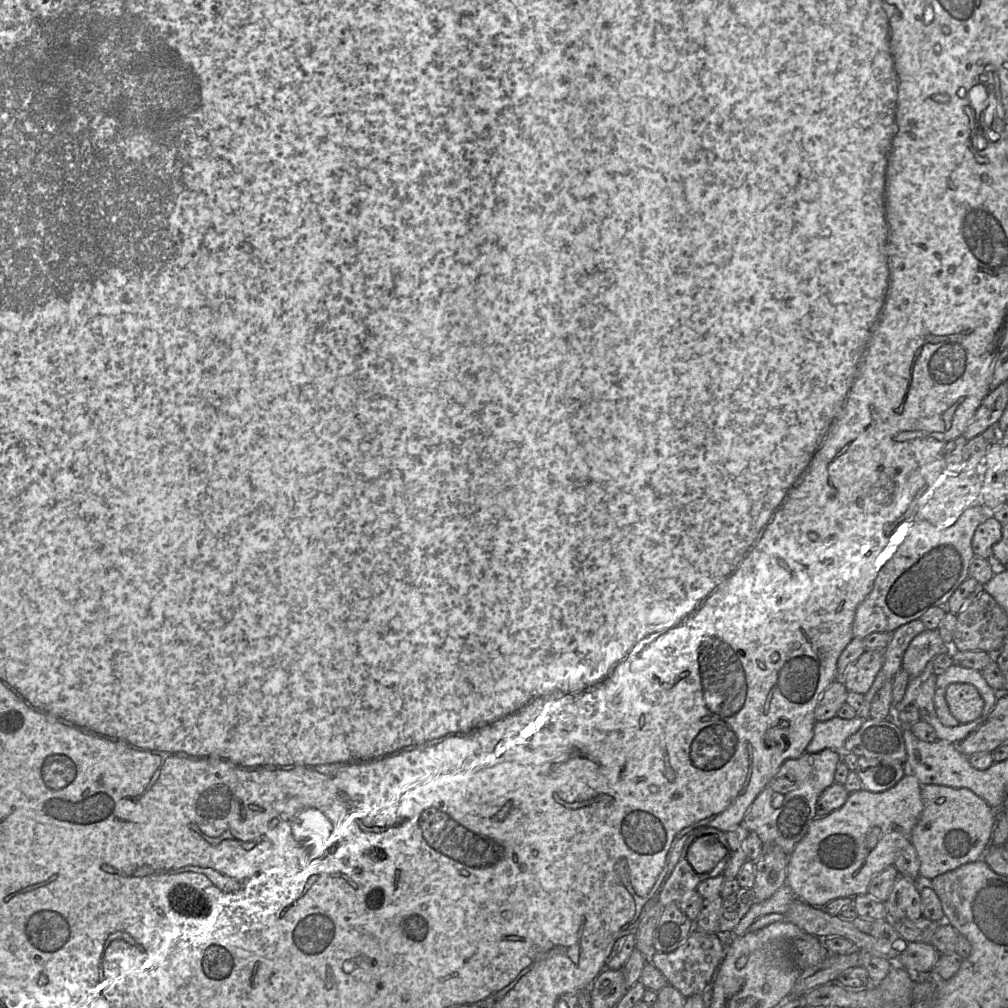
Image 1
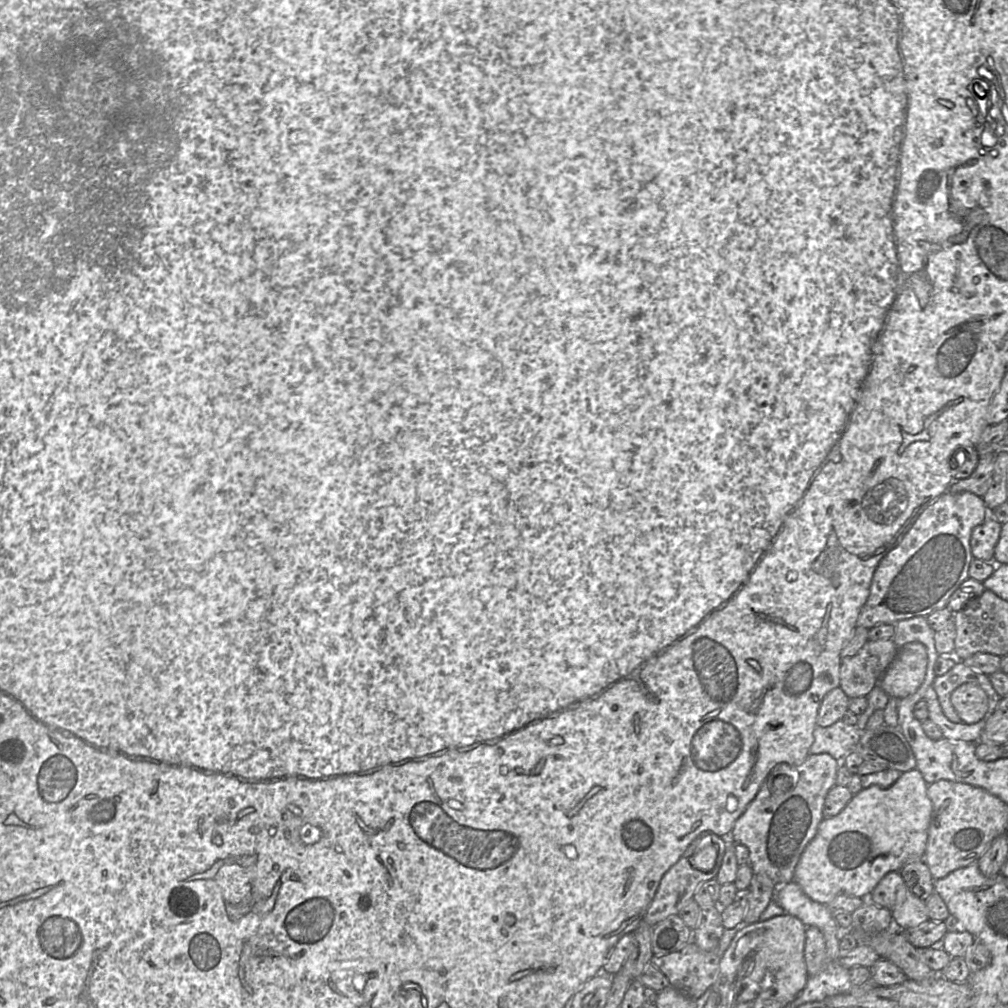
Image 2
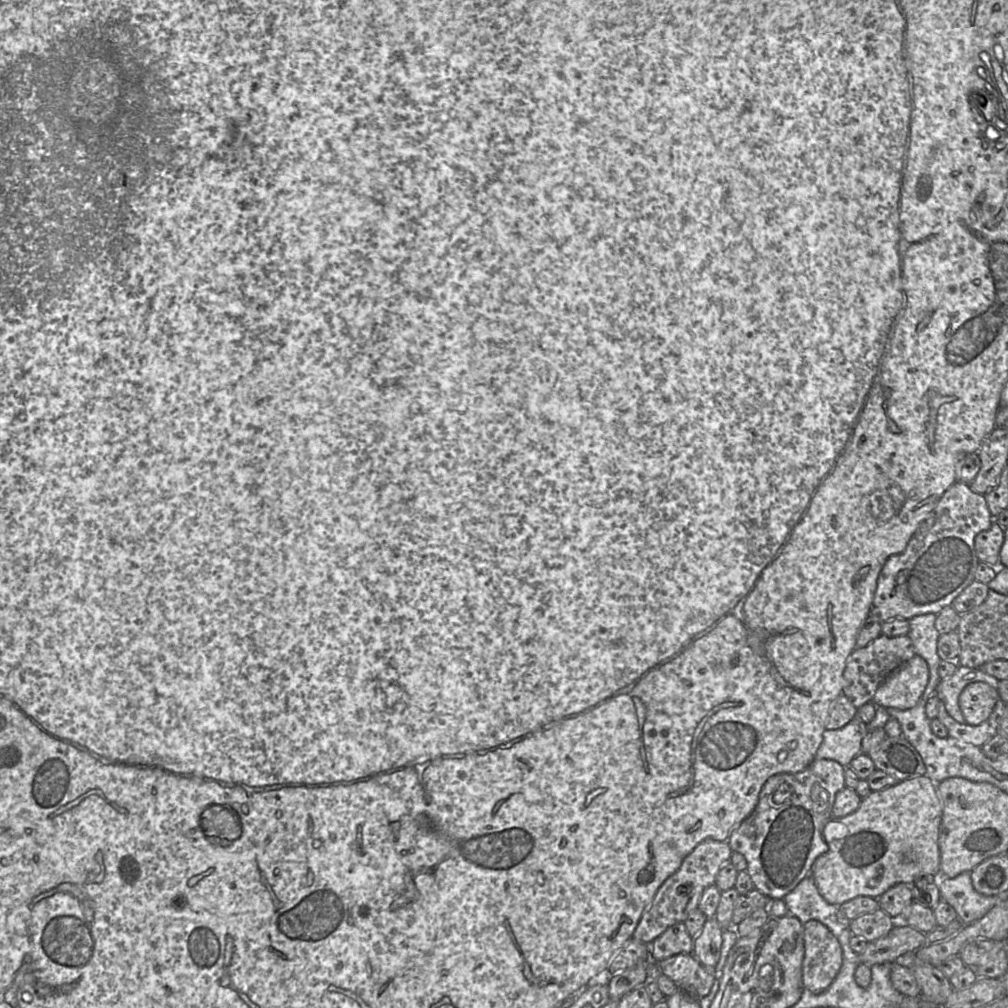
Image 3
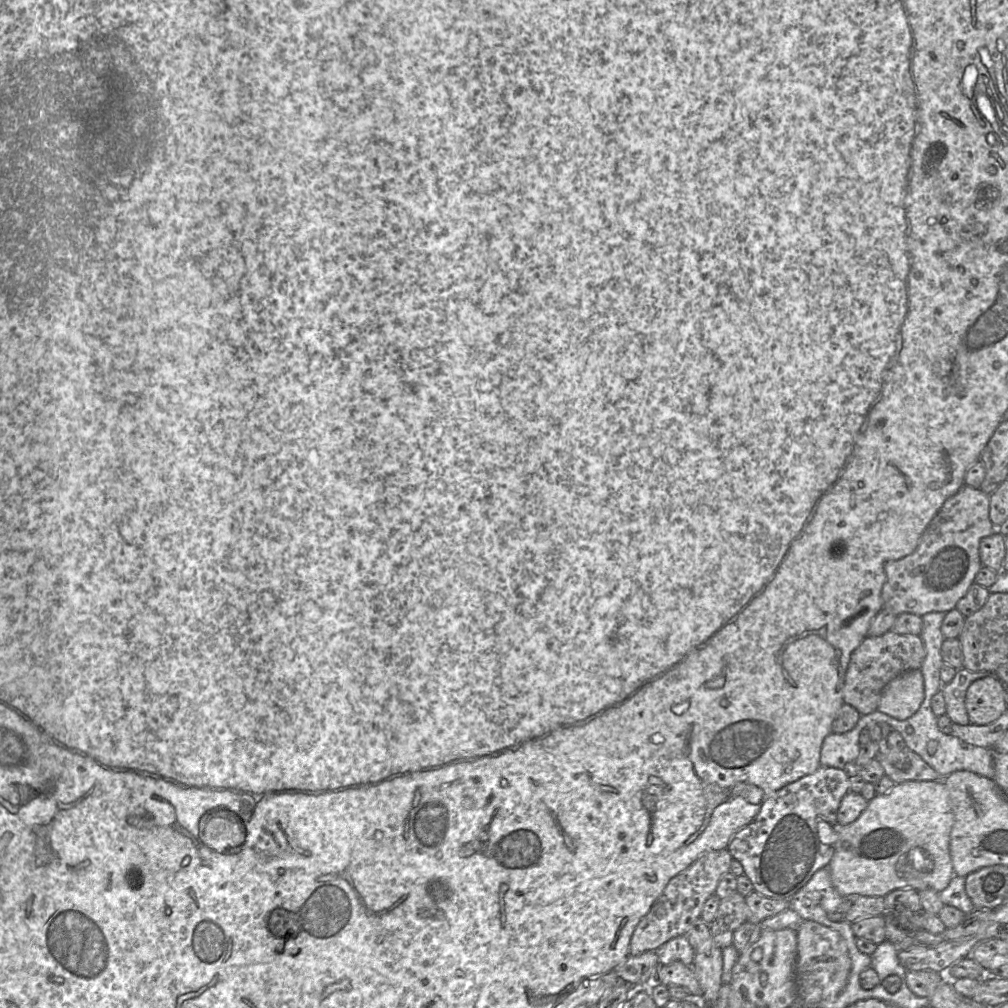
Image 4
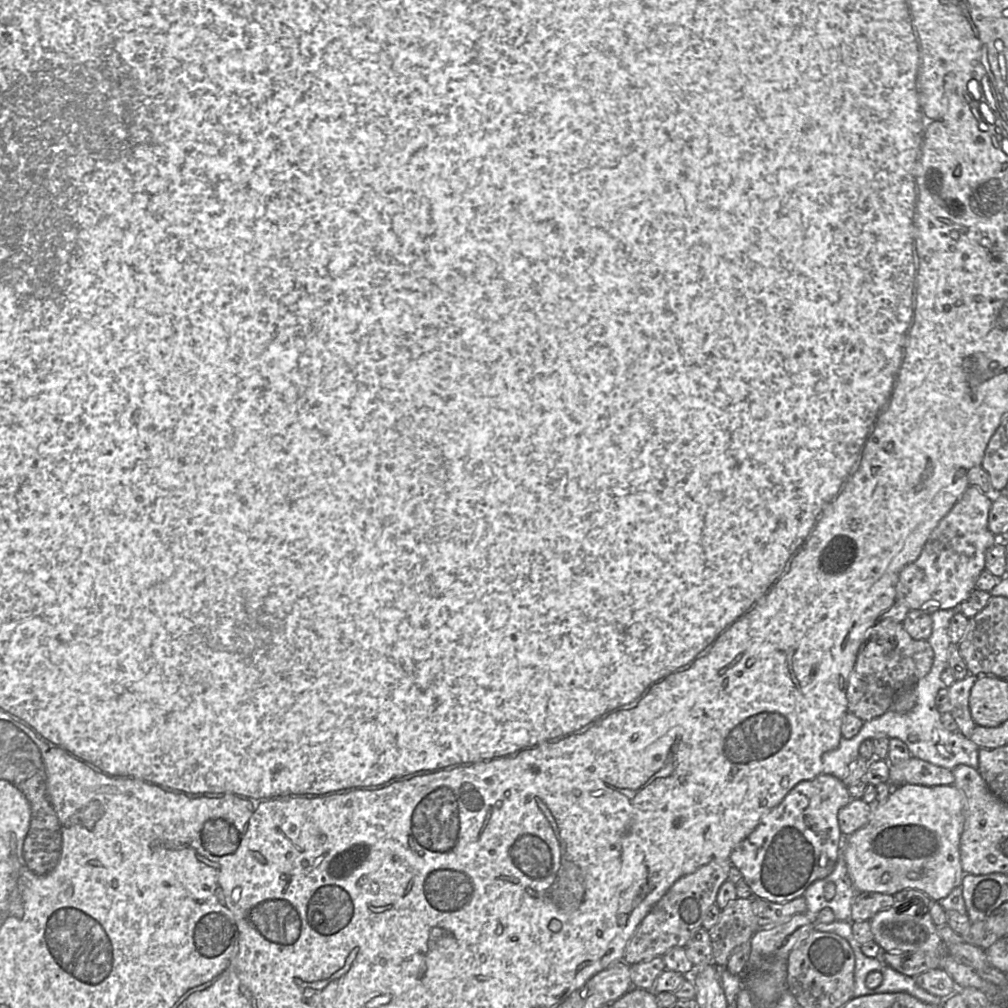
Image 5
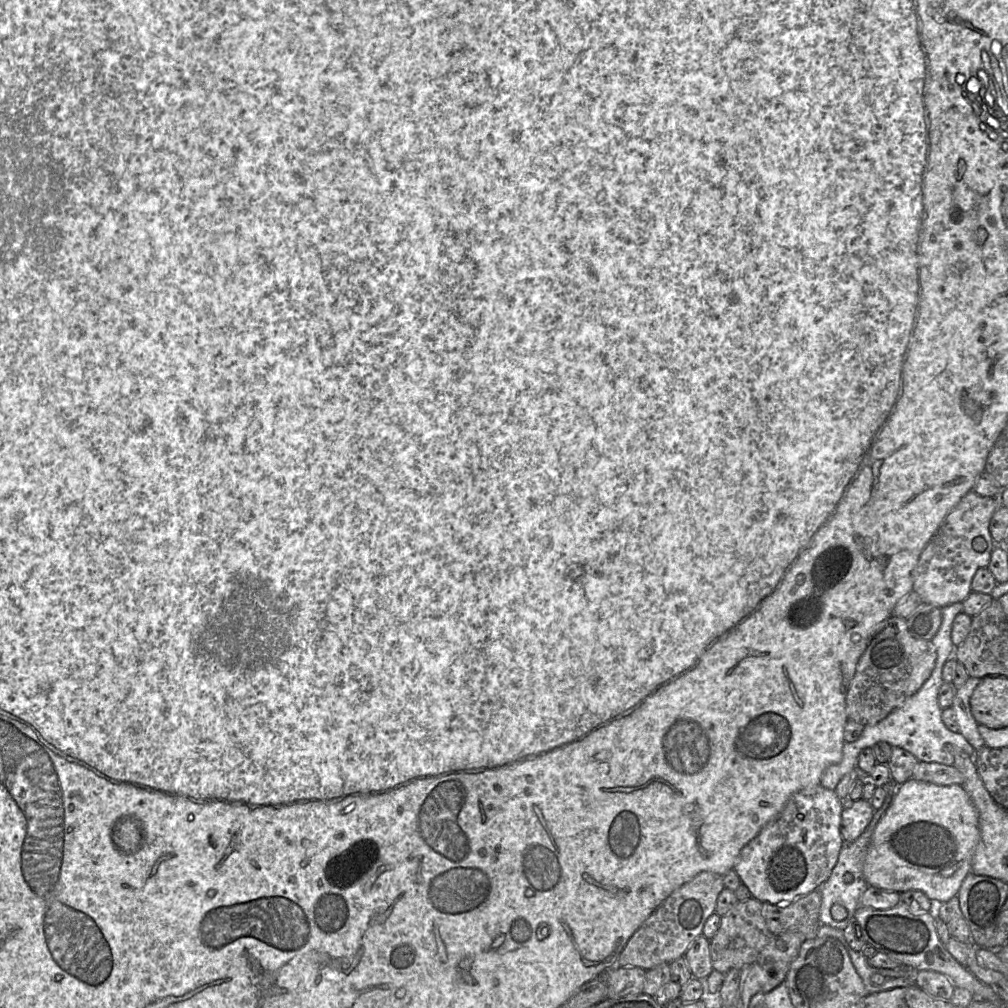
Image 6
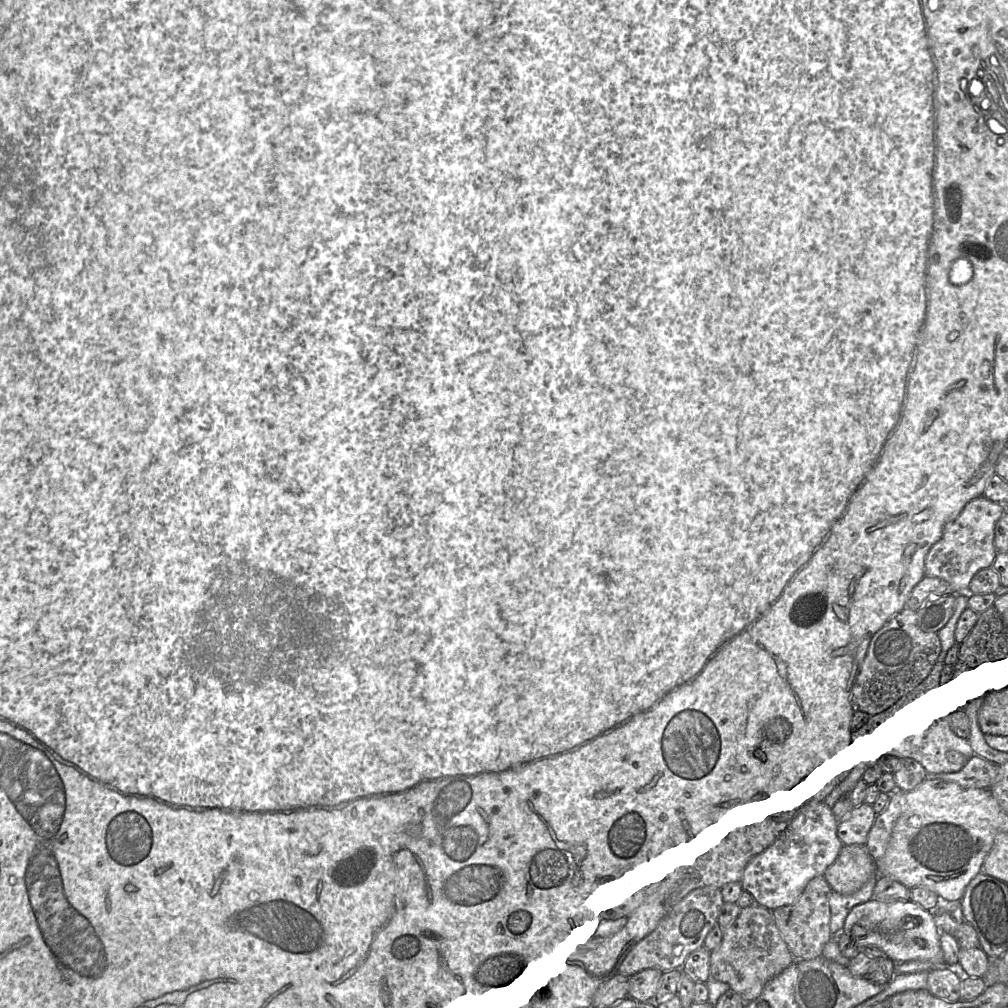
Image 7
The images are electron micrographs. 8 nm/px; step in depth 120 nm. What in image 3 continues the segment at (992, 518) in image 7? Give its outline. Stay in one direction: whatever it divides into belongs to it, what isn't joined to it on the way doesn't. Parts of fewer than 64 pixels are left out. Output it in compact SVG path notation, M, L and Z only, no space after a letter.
M955 482L920 524L905 550L890 556L884 563L877 578L870 617L882 624L892 619L909 620L929 613L937 615L945 607L951 606L953 600L975 580L974 574L979 560L974 539L980 532L988 530L993 522L985 496L974 493L969 485L963 482Z

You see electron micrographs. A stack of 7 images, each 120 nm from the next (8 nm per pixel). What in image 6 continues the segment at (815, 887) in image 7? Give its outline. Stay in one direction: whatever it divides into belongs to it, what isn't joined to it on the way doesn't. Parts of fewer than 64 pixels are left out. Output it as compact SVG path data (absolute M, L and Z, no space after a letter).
M814 890L807 895L782 905L762 903L762 915L773 935L784 932L801 932L806 939L817 937L821 925L819 914L821 894Z

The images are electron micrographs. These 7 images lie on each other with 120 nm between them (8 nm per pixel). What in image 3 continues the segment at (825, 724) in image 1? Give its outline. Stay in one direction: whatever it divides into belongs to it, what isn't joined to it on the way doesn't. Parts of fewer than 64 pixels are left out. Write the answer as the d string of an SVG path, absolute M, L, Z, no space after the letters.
M854 717L840 729L826 729L815 758L834 760L845 768L850 767L850 762L862 752L863 736L858 727L859 721L859 717Z

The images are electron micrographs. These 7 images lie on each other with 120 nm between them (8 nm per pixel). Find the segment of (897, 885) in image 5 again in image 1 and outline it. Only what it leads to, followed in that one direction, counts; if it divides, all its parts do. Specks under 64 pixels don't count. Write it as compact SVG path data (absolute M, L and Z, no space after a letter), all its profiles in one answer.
M905 774L895 786L886 791L871 792L861 789L850 793L841 808L824 817L815 818L788 859L786 884L795 896L812 906L823 907L836 898L855 898L868 893L871 880L894 865L898 851L907 843L912 843L911 833L923 810L921 788L922 785L915 775Z

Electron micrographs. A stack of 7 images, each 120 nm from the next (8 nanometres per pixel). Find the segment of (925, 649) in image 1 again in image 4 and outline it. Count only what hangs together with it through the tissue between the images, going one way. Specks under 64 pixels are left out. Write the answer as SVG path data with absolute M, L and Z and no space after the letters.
M920 669L905 672L883 690L878 711L898 720L914 715L924 700L924 679Z

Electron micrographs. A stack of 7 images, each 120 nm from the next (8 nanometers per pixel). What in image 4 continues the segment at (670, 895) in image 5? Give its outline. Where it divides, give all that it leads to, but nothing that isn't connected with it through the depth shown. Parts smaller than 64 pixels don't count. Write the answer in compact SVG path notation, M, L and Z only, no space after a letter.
M727 848L709 851L673 877L634 930L629 955L637 956L646 951L655 951L669 940L686 935L693 923L701 917L705 902L716 892L722 875L730 871L732 859Z

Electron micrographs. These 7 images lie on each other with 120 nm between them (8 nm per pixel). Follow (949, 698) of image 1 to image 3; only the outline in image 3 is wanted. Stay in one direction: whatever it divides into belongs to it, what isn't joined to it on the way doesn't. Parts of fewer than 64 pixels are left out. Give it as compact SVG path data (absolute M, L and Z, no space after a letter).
M986 682L969 683L960 693L958 703L969 725L979 725L986 721L1000 699L998 690Z

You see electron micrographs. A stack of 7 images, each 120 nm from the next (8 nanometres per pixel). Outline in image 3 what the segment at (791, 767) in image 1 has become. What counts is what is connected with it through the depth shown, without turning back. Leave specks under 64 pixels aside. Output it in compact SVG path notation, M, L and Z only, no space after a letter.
M815 759L798 773L780 773L771 776L763 785L753 812L736 826L728 837L732 851L741 853L747 861L747 872L754 887L770 899L782 899L802 879L811 874L815 860L827 852L823 838L825 824L833 818L832 809L836 794L845 788L845 767L834 760Z

